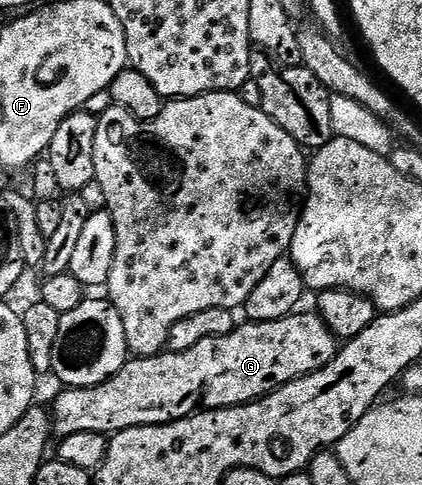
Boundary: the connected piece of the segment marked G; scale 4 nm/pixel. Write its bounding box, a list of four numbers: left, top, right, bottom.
[52,314,340,438]

